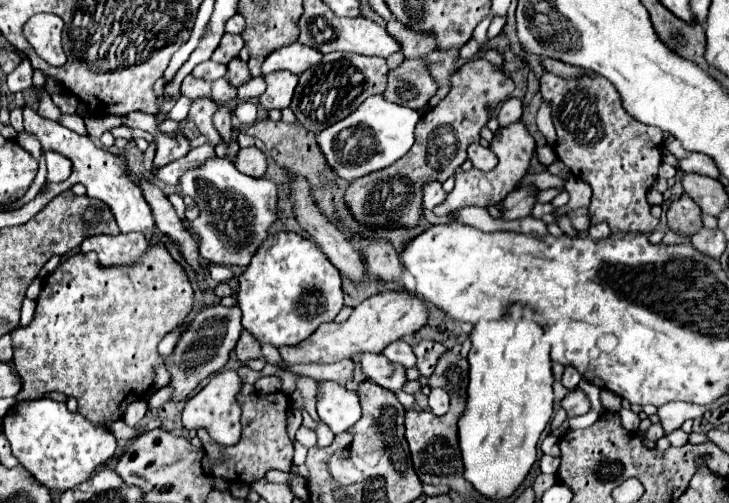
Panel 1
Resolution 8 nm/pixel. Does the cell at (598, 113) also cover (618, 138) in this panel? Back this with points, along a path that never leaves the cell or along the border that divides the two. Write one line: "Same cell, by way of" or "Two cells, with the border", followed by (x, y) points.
Same cell, by way of (607, 125)

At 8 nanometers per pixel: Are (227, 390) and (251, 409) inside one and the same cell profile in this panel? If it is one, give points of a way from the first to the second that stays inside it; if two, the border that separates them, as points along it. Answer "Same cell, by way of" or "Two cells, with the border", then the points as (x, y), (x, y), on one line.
Two cells, with the border (212, 438), (218, 444), (224, 446), (233, 446), (240, 442), (242, 437), (242, 411), (241, 404), (239, 403), (240, 397)

